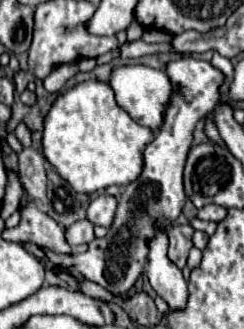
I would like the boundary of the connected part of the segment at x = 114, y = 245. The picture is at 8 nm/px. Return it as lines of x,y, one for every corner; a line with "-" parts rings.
183,57
169,61
165,65
165,73
173,85
173,95
165,107
163,123
155,133
155,139
145,147
143,173
121,193
121,201
109,233
101,239
93,239
85,253
61,255
49,251
47,247
39,247
53,265
61,265
73,275
105,287
113,297
125,297
131,291
147,265
149,239
153,239
157,231
167,231
169,223
181,215
185,203
183,167
193,141
193,129
197,121
211,113
221,101
219,87
223,83
223,73
211,63
195,57

